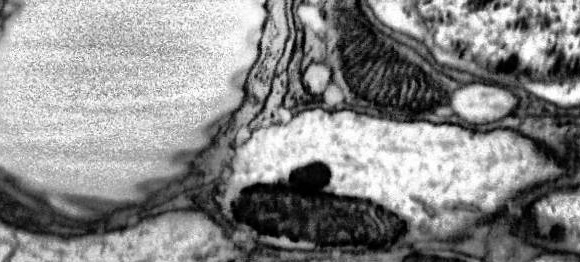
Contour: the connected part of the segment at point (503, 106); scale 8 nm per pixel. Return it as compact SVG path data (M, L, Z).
M472 82L456 88L450 98L450 106L456 116L468 124L486 124L496 122L516 108L518 98L498 86L486 82Z

